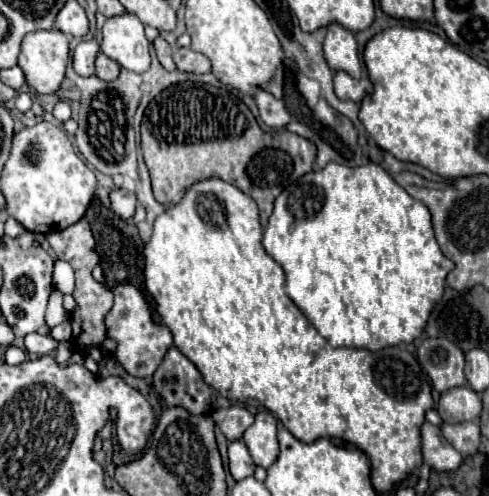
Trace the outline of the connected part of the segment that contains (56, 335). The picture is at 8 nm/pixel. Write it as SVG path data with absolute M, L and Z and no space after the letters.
M66 320L66 322L58 324L58 326L54 326L50 334L52 334L52 338L58 340L58 342L62 342L62 340L70 340L70 338L72 338L72 326L70 326L70 322Z

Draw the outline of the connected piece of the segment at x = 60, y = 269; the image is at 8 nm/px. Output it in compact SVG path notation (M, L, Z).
M56 260L54 262L54 278L52 278L52 282L64 294L72 294L74 292L74 270L72 270L72 266L68 262Z

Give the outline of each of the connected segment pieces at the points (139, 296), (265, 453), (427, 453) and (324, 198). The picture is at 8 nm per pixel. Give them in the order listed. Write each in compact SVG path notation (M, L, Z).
M118 284L114 288L114 306L106 316L108 336L118 342L116 358L128 374L150 380L158 364L164 360L166 350L172 346L172 334L166 326L158 326L152 320L152 308L144 294L132 284Z
M258 412L254 424L244 432L242 440L248 446L254 464L270 468L280 452L276 438L276 418L270 412Z
M430 422L422 424L422 456L424 462L438 472L454 472L462 464L462 454L442 436L440 428Z
M330 162L322 170L302 176L276 198L262 244L286 272L286 292L292 302L334 348L346 346L376 352L414 342L426 328L434 306L444 296L446 276L454 268L434 240L428 208L414 200L374 162L358 168Z

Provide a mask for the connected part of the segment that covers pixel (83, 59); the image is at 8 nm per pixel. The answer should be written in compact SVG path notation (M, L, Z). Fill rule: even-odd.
M80 42L74 50L74 70L80 76L92 76L94 74L94 60L100 52L98 42Z

